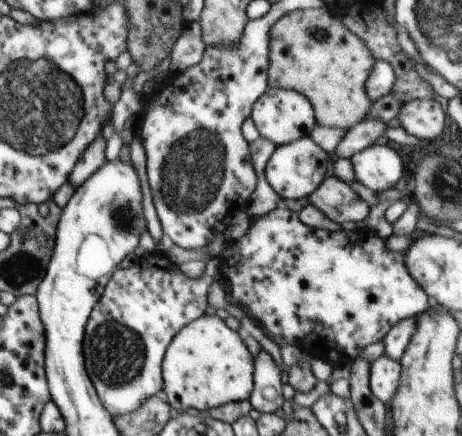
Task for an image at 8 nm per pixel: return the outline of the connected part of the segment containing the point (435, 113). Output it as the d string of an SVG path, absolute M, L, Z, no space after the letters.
M416 99L401 105L398 119L400 126L421 141L437 139L445 127L445 111L435 99Z

